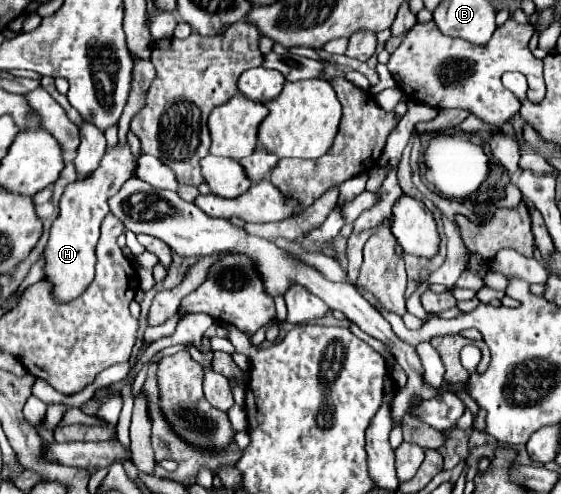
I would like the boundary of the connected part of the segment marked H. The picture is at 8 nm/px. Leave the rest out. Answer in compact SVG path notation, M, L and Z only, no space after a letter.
M117 143L109 147L99 163L99 167L83 179L69 183L61 197L61 211L55 219L49 235L49 243L45 247L45 279L55 285L55 297L59 301L71 301L83 293L83 289L93 281L95 273L95 245L99 239L99 227L103 217L109 213L107 199L113 197L121 185L133 177L137 167L137 157L131 151L131 145Z

